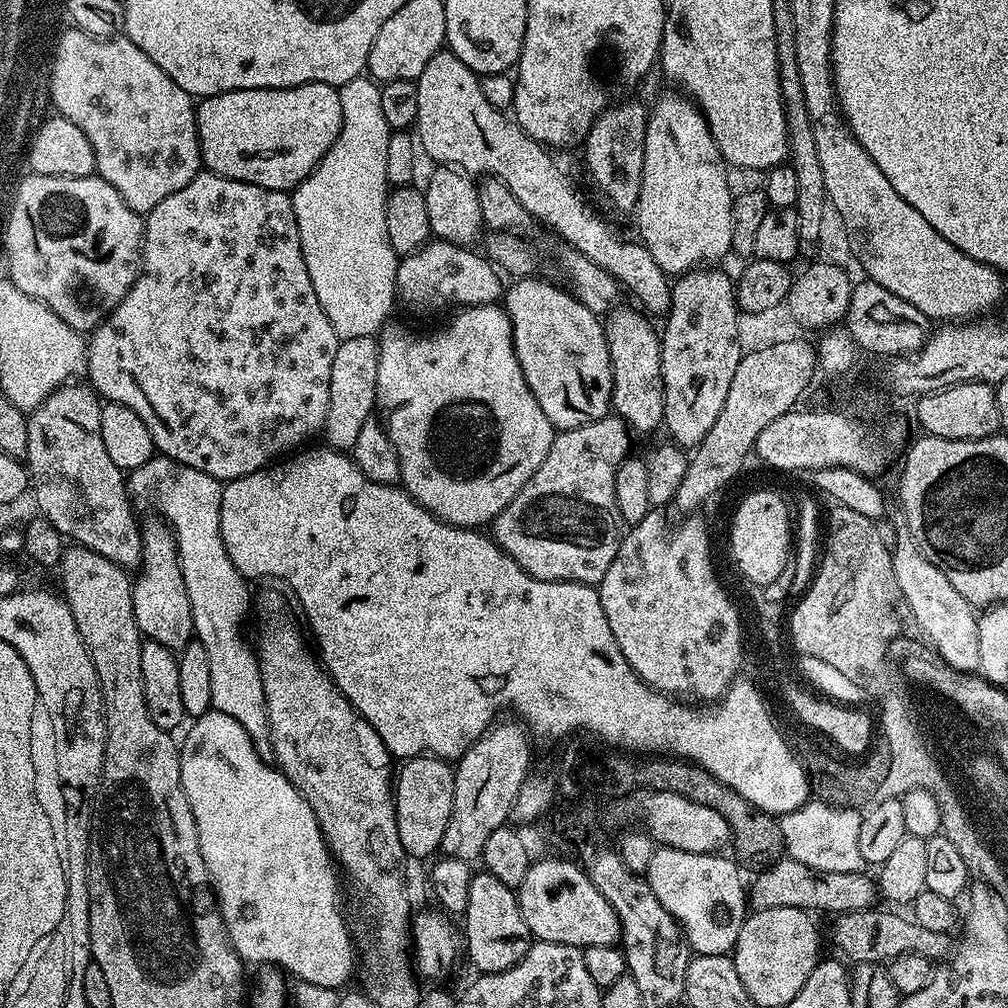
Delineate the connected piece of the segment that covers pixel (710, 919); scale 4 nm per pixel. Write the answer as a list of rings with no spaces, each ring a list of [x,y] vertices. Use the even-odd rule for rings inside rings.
[[[657,847],[650,858],[650,864],[646,873],[648,884],[656,892],[658,902],[666,906],[666,910],[684,931],[684,939],[687,940],[689,949],[701,956],[723,956],[731,953],[738,942],[738,934],[742,930],[746,919],[746,884],[740,881],[741,869],[735,859],[727,860],[724,854],[703,852],[694,854],[677,848]]]

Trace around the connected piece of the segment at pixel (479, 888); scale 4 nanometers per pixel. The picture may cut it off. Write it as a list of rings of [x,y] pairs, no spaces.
[[[483,870],[473,871],[462,920],[462,944],[477,973],[501,972],[514,966],[526,954],[530,933],[526,922],[522,922],[522,910],[516,901],[515,891],[506,886],[506,882],[498,882],[494,874]]]

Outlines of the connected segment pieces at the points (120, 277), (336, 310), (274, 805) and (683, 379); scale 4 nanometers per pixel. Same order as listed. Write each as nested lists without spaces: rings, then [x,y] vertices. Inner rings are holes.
[[[28,174],[28,183],[24,184],[19,192],[15,216],[12,216],[11,231],[8,232],[8,249],[3,251],[3,255],[8,260],[7,279],[11,280],[14,286],[18,286],[18,290],[22,290],[22,294],[26,294],[30,298],[42,302],[50,310],[54,310],[54,314],[58,314],[58,318],[62,318],[62,322],[66,322],[66,326],[70,326],[81,334],[91,333],[93,328],[97,328],[102,321],[108,319],[109,314],[118,307],[122,298],[126,298],[126,294],[140,277],[144,246],[144,220],[141,213],[130,210],[130,206],[126,206],[126,202],[122,198],[122,194],[118,194],[118,190],[114,190],[114,186],[110,186],[110,182],[106,182],[101,176],[95,174],[82,178]]]
[[[361,74],[339,85],[342,102],[342,130],[318,162],[318,166],[291,193],[294,218],[298,218],[298,238],[302,242],[302,258],[314,285],[314,294],[322,302],[330,326],[341,340],[376,336],[389,323],[392,303],[397,303],[396,266],[398,257],[386,234],[386,202],[390,185],[386,178],[386,142],[392,132],[382,115],[381,85]]]
[[[209,710],[191,723],[188,737],[179,745],[182,790],[186,790],[186,802],[190,802],[194,826],[198,826],[198,846],[212,875],[228,941],[249,965],[275,966],[289,977],[296,976],[297,981],[342,989],[354,976],[358,960],[345,913],[340,913],[342,880],[310,802],[260,754],[242,724],[228,714]]]
[[[701,266],[672,280],[672,301],[663,321],[662,386],[664,423],[671,443],[695,449],[722,414],[726,393],[742,355],[738,342],[738,311],[734,280],[720,266]]]

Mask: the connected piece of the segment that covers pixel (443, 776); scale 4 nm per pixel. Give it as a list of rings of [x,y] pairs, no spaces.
[[[425,754],[405,759],[399,765],[394,776],[394,799],[396,801],[396,821],[398,822],[398,842],[402,842],[405,857],[424,860],[427,856],[435,857],[440,852],[442,834],[446,834],[446,826],[450,823],[450,810],[454,810],[454,778],[453,765],[449,761]]]

